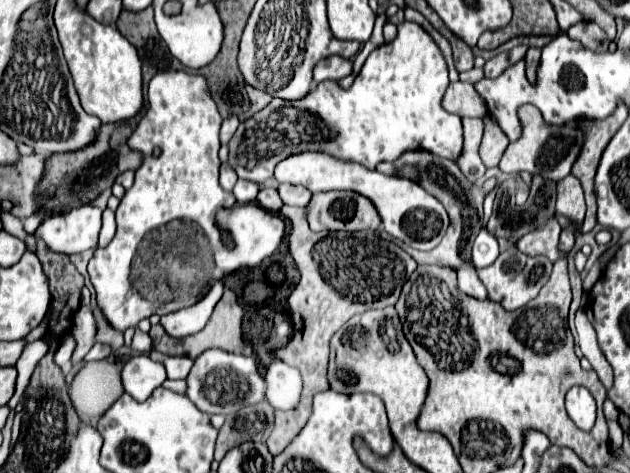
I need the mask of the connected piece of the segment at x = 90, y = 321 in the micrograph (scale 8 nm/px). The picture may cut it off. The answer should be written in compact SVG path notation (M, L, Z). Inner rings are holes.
M81 306L77 310L77 314L73 316L73 330L71 332L77 340L77 348L73 352L73 362L79 362L89 352L89 348L95 344L97 324L95 324L95 316L93 316L91 306Z

